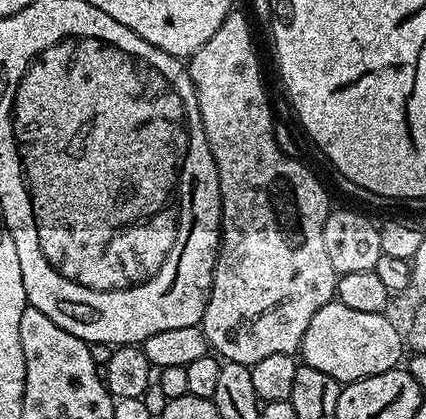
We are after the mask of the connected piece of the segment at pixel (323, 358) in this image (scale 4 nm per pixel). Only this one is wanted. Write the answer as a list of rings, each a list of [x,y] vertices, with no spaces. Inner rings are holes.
[[[333,300],[314,312],[298,354],[303,365],[318,368],[318,372],[326,372],[334,381],[347,384],[397,369],[405,357],[406,342],[384,313],[358,312]]]

